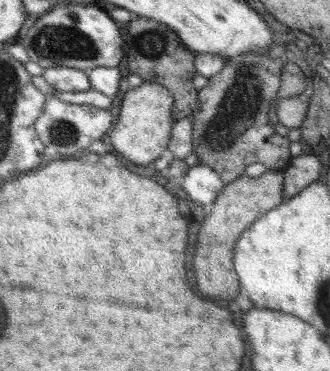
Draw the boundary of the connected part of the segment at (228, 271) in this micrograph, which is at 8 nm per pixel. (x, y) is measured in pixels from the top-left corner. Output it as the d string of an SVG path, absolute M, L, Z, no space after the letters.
M267 170L259 177L249 177L242 174L237 180L224 185L213 202L213 208L208 212L204 224L201 226L193 258L193 270L199 280L199 290L203 296L221 296L221 298L235 298L239 294L239 279L233 266L235 244L239 236L266 212L273 210L284 200L283 171Z

